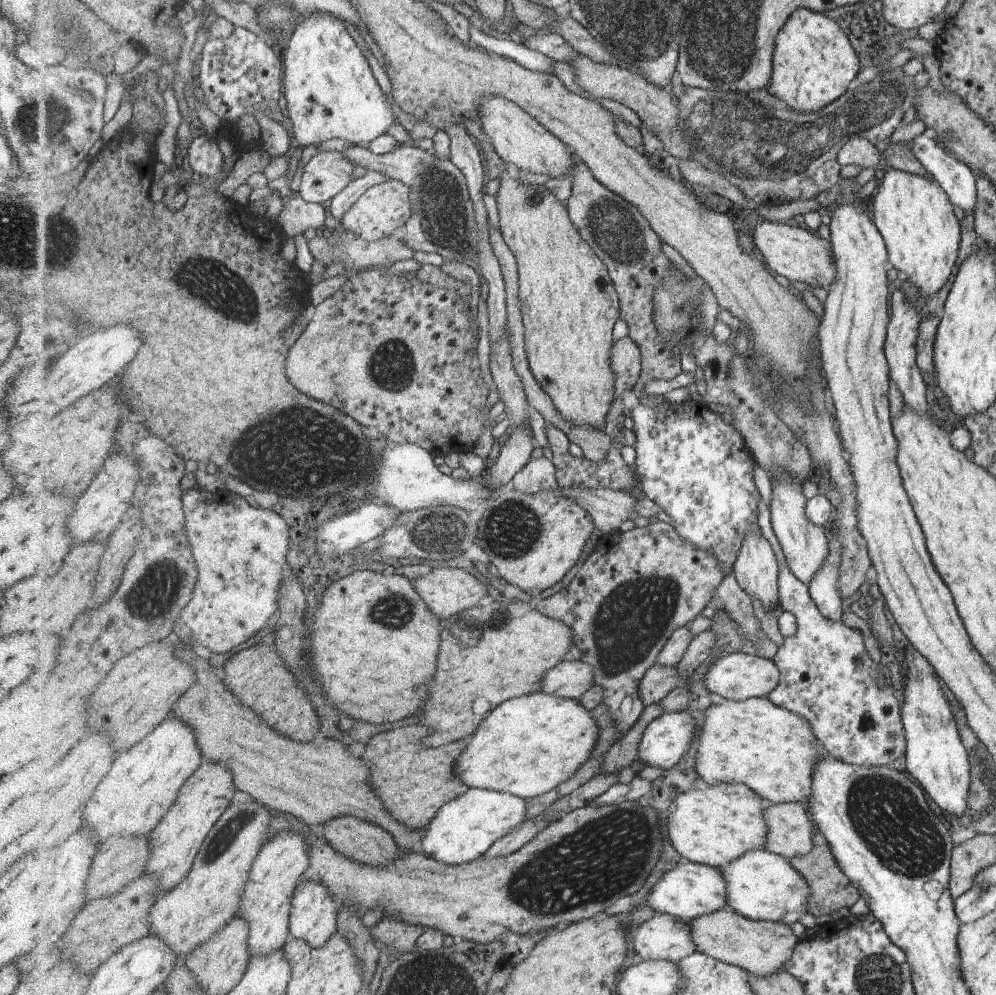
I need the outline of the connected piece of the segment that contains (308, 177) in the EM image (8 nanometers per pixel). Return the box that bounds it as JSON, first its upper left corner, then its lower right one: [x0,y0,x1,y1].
[295,152,357,203]

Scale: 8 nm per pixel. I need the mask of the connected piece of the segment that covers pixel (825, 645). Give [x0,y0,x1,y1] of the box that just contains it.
[768,562,905,766]

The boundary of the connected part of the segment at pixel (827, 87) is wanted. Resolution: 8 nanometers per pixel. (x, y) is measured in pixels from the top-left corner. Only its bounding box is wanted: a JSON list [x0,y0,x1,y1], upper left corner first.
[767,9,862,113]

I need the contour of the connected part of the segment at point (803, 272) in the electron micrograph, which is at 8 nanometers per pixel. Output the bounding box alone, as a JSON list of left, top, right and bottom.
[753,220,837,290]

